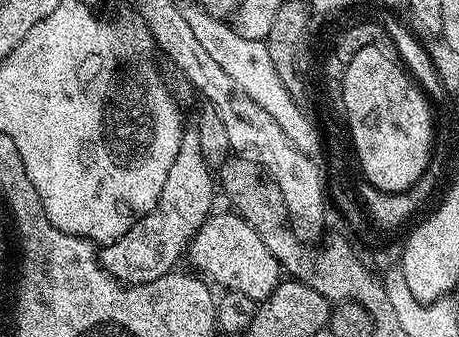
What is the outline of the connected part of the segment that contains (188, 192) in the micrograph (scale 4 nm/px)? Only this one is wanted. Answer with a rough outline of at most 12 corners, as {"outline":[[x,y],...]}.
{"outline":[[197,131],[155,208],[99,249],[122,285],[172,272],[211,216],[217,181]]}

